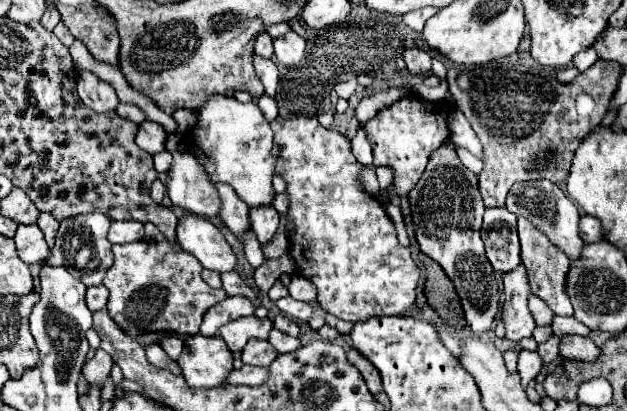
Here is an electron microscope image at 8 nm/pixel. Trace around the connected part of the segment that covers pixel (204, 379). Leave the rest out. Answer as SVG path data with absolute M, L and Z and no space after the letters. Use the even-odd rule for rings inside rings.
M192 335L186 339L184 357L178 359L188 385L216 387L232 373L232 353L222 337Z

